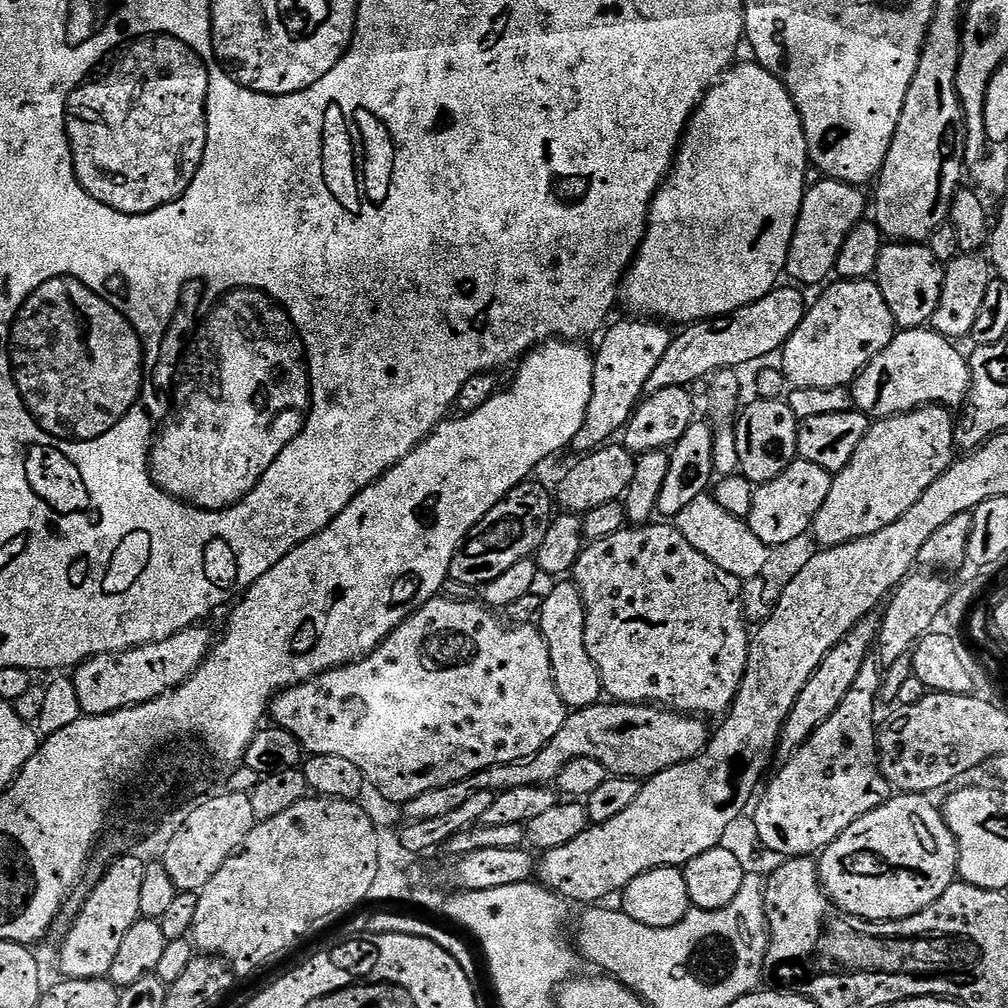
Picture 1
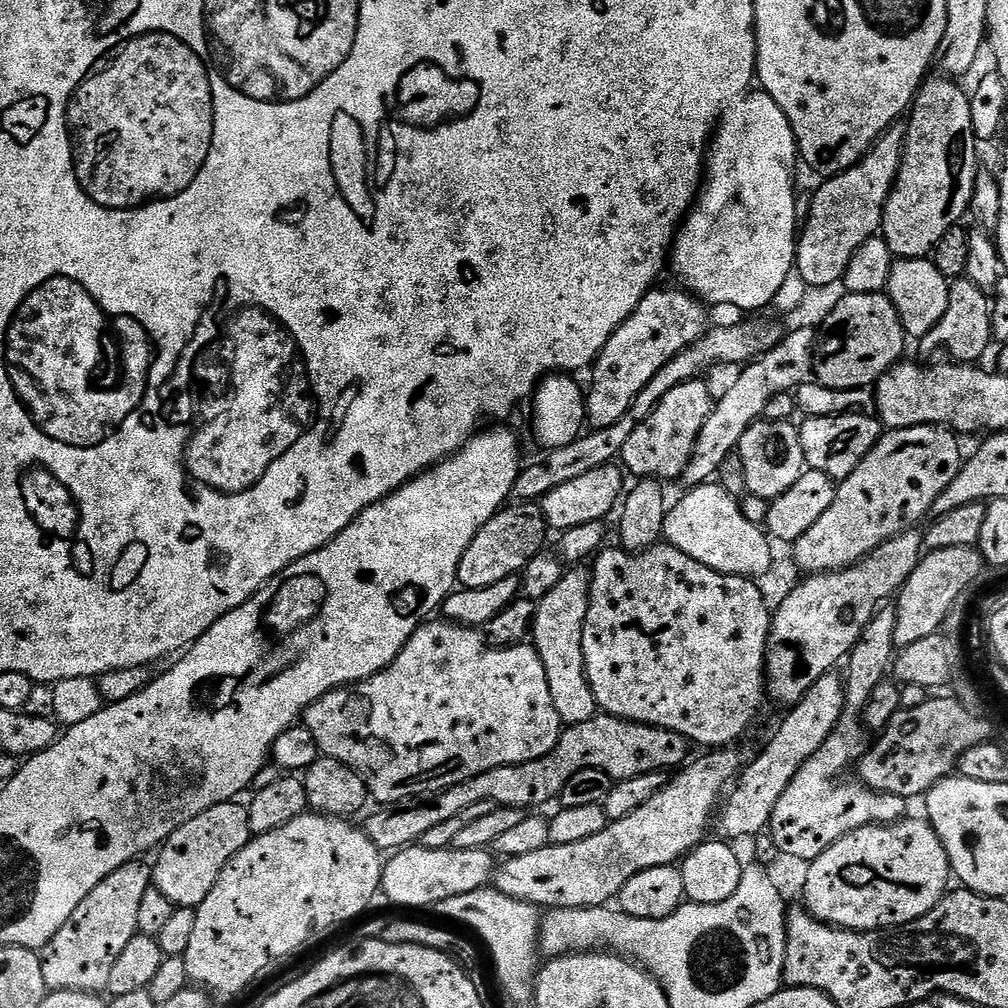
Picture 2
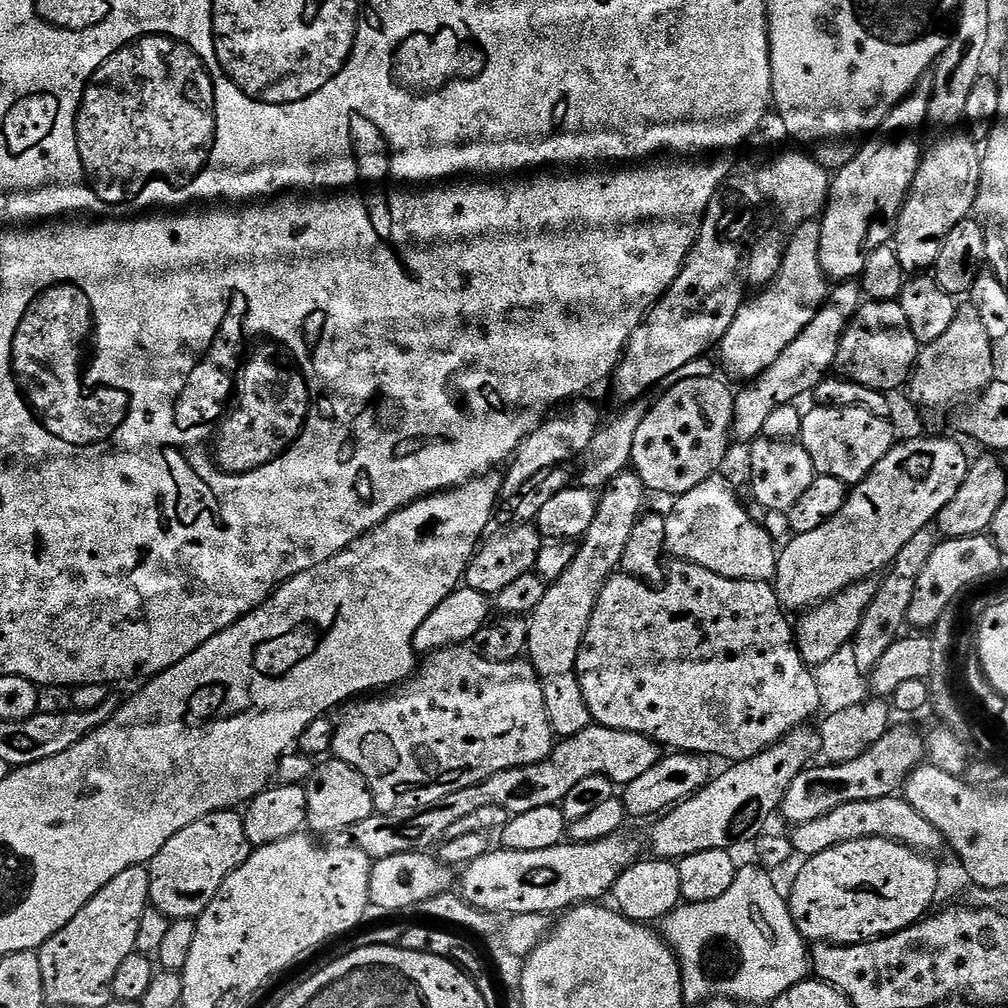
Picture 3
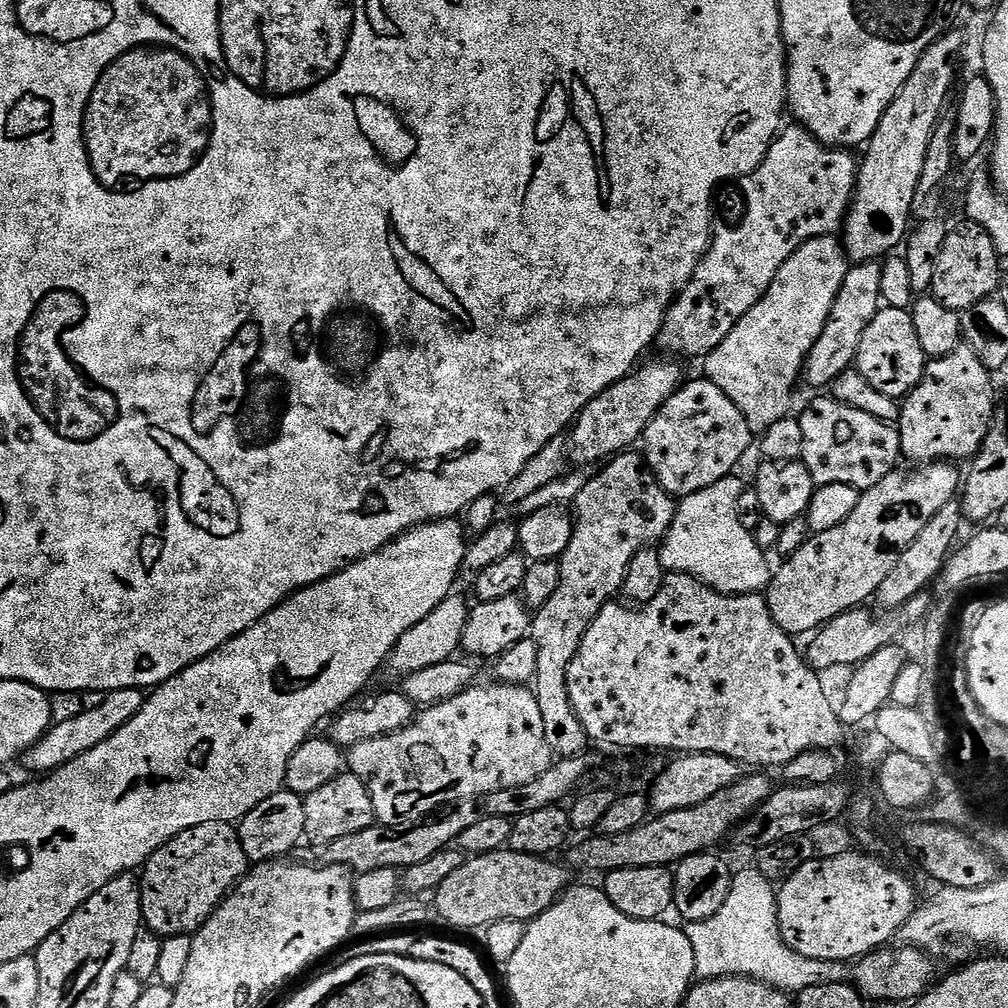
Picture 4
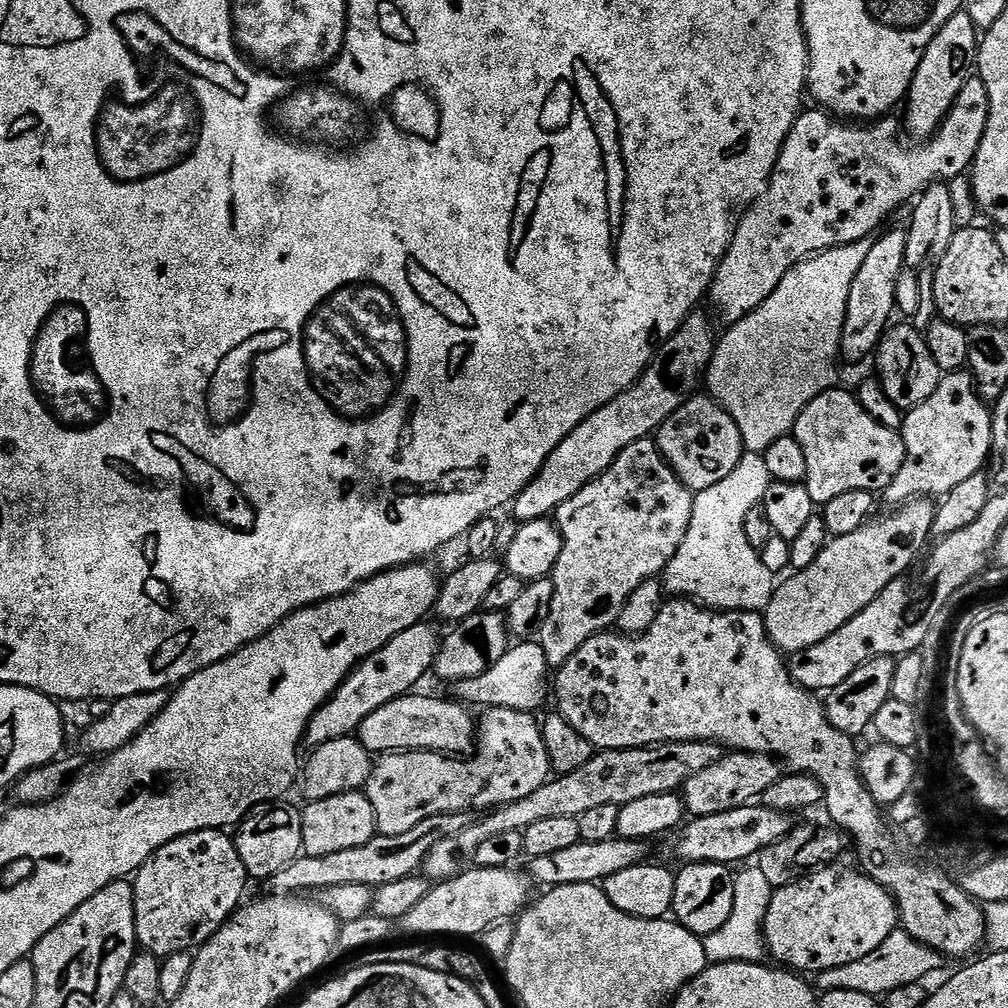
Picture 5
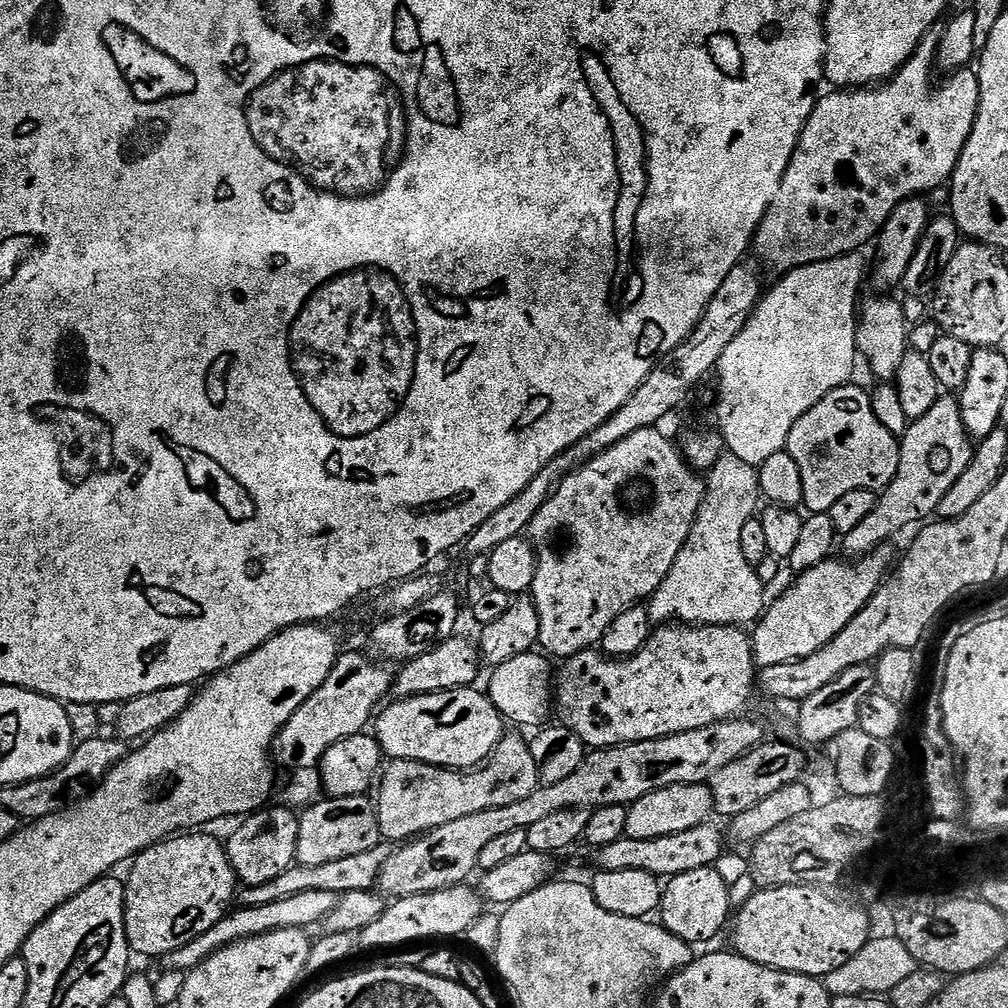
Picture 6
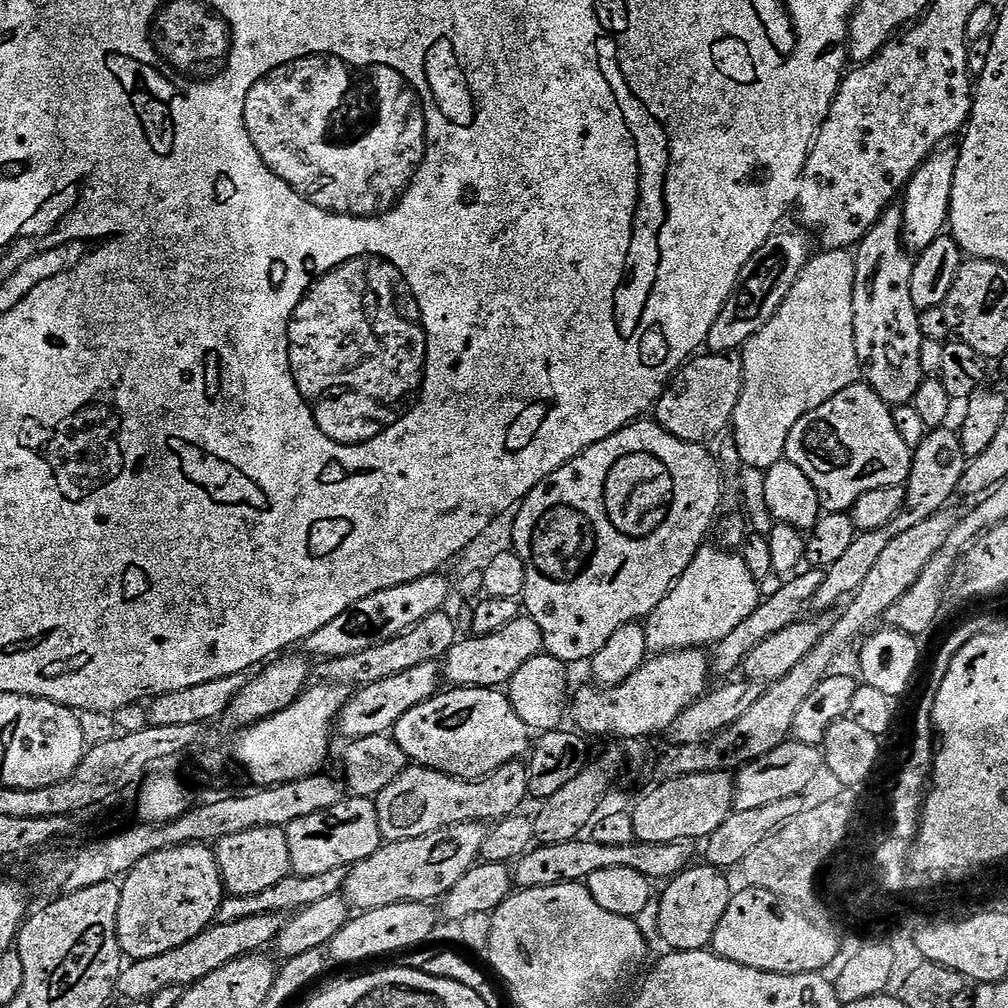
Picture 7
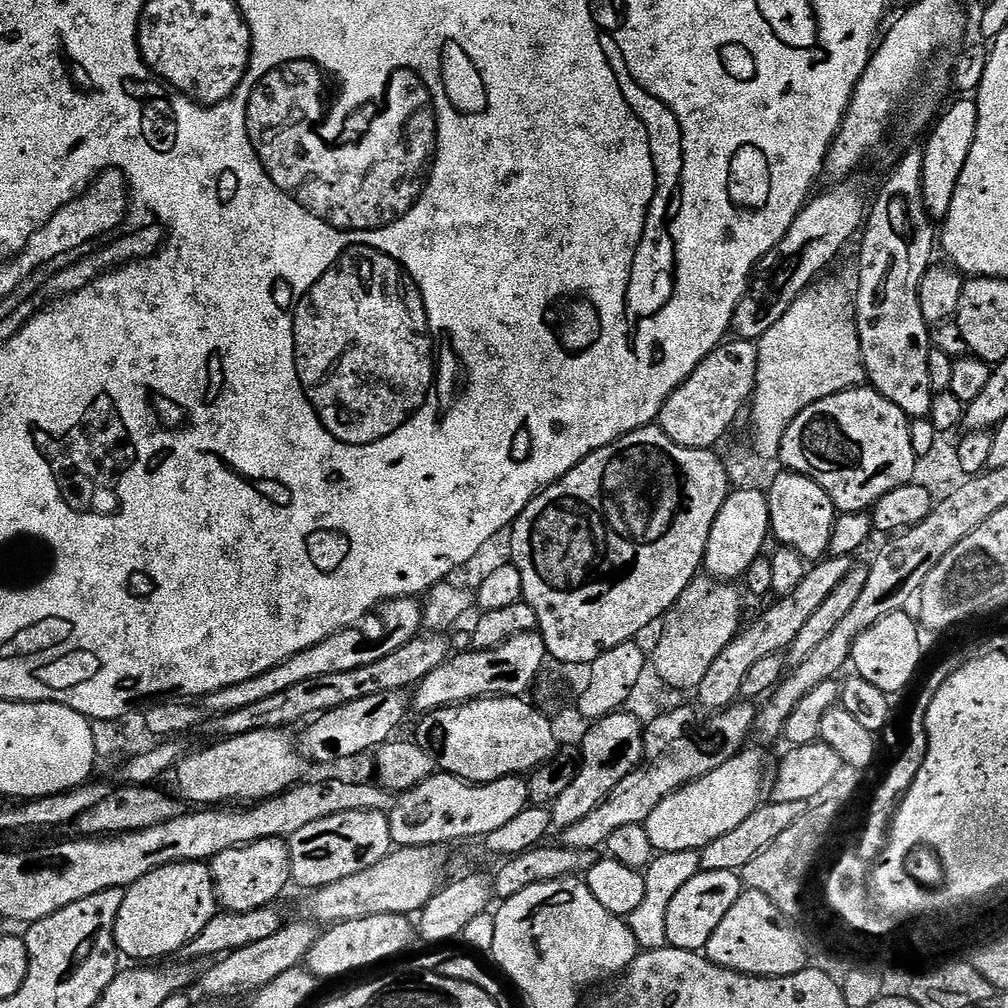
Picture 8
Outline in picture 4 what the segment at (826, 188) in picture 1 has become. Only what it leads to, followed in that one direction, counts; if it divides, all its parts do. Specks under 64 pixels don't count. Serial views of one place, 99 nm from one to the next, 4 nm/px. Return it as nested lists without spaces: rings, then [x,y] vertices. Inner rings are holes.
[[[949,30],[930,45],[918,58],[918,66],[914,66],[914,74],[906,78],[902,90],[898,90],[898,98],[890,102],[886,114],[882,114],[882,122],[874,130],[863,149],[865,160],[861,159],[856,174],[856,192],[852,195],[852,204],[842,225],[842,243],[849,261],[858,264],[879,261],[889,254],[895,253],[905,243],[910,232],[908,220],[913,219],[912,207],[914,194],[918,190],[918,178],[922,178],[922,166],[926,163],[926,150],[930,150],[930,138],[934,134],[934,126],[949,107],[948,95],[956,84],[956,71],[960,68],[960,55],[964,52],[964,36],[955,30]]]

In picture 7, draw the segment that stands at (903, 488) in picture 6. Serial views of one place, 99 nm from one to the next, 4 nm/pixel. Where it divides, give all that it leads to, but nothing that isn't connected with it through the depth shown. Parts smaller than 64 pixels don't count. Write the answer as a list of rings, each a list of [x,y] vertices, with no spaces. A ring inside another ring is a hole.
[[[947,427],[929,431],[924,441],[914,449],[912,469],[906,485],[908,497],[904,503],[904,509],[885,528],[856,535],[853,545],[845,551],[844,556],[838,558],[838,562],[834,562],[834,566],[827,568],[822,586],[816,597],[812,599],[811,607],[813,609],[832,608],[839,600],[847,601],[860,589],[862,582],[866,582],[871,568],[878,563],[878,554],[882,554],[882,550],[886,550],[886,546],[890,546],[890,542],[894,538],[898,538],[898,534],[906,534],[906,530],[910,530],[910,526],[918,526],[918,522],[941,511],[947,505],[944,503],[951,498],[952,492],[954,496],[960,486],[966,457],[960,445],[959,435],[955,431],[948,431]]]

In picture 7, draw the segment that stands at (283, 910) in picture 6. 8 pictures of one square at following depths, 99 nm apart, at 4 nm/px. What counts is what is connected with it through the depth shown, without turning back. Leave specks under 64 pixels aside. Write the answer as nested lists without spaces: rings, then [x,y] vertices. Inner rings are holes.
[[[283,912],[270,914],[254,914],[254,918],[240,918],[238,922],[222,924],[213,922],[206,931],[190,938],[190,942],[182,942],[182,946],[174,946],[174,950],[166,950],[166,954],[154,954],[154,958],[142,958],[131,961],[121,971],[118,985],[119,995],[125,996],[129,1002],[137,1000],[151,1001],[158,990],[166,990],[166,986],[182,986],[187,989],[197,984],[214,970],[222,970],[230,962],[243,956],[259,953],[267,946],[275,945],[278,934],[287,926],[289,917]]]

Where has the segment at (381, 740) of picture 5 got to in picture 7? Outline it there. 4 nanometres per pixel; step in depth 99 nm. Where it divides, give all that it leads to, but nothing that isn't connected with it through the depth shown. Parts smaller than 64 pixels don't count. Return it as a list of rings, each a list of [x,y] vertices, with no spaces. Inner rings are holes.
[[[454,688],[441,690],[426,702],[414,706],[396,724],[394,739],[398,746],[408,755],[413,765],[421,768],[433,768],[436,772],[444,772],[448,776],[456,776],[460,780],[478,780],[497,772],[502,765],[513,763],[517,758],[529,751],[530,729],[515,712],[509,697],[503,691],[494,688]]]

